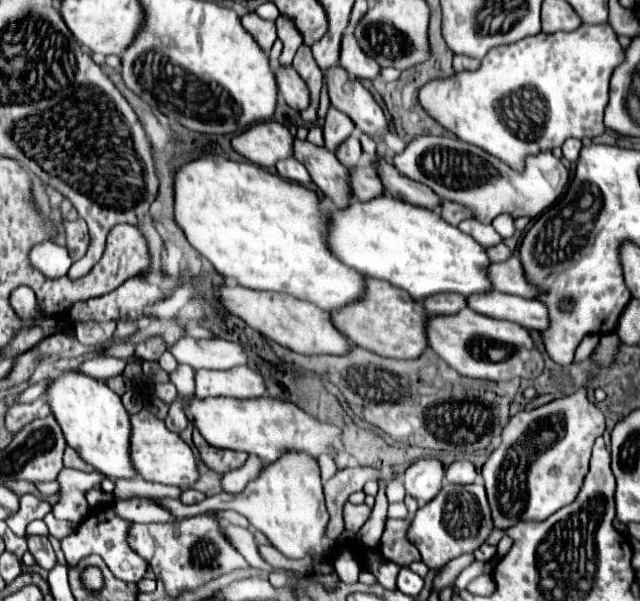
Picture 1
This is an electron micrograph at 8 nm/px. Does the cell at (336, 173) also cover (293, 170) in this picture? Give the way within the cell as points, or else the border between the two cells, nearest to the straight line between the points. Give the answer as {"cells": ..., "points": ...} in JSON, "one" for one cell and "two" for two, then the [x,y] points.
{"cells":"two","points":[[293,156],[299,163],[305,166],[307,173],[310,173],[311,182]]}

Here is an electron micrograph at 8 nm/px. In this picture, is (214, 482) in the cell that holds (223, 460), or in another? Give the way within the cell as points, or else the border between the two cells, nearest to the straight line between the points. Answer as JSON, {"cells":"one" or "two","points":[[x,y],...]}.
{"cells":"two","points":[[193,434],[193,441],[195,447],[199,449],[201,461],[209,469],[223,475]]}

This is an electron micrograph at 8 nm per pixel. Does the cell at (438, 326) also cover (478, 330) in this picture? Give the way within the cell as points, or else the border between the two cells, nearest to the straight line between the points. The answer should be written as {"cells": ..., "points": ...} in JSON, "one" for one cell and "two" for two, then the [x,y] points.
{"cells":"one","points":[[458,327]]}

